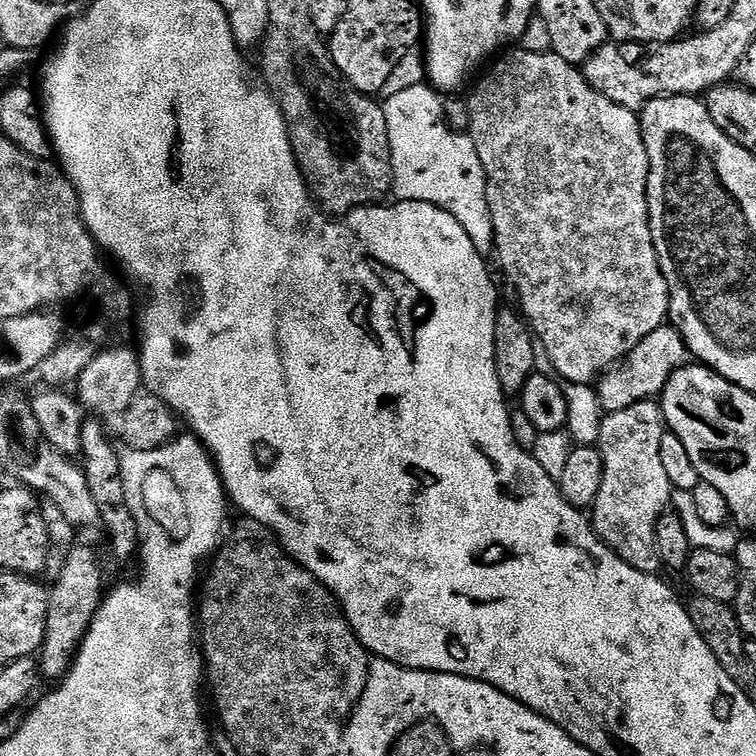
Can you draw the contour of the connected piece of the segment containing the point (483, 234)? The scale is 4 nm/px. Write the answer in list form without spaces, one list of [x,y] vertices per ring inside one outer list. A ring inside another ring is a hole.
[[[427,83],[424,84],[412,84],[409,88],[400,88],[382,104],[386,118],[386,134],[390,138],[390,154],[392,155],[391,195],[397,201],[426,202],[446,210],[454,218],[458,218],[466,234],[470,234],[470,242],[474,242],[481,256],[491,257],[496,235],[494,222],[490,218],[490,202],[486,198],[486,170],[482,166],[482,158],[478,158],[478,150],[471,136],[455,132],[448,125],[448,119],[444,116],[445,97]]]

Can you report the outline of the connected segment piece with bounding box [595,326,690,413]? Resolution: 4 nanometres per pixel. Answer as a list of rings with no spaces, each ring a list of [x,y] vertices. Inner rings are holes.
[[[665,326],[654,330],[654,334],[642,338],[642,342],[638,342],[632,352],[600,377],[595,389],[603,411],[610,413],[626,410],[626,406],[634,406],[643,400],[659,397],[664,391],[668,377],[677,368],[689,363],[689,360],[690,353],[677,328]]]

